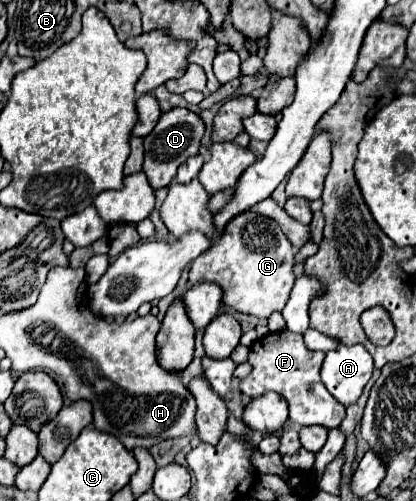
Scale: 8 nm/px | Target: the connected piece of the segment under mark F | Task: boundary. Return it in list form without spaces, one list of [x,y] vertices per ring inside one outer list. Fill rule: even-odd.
[[[288,329],[268,333],[266,337],[260,337],[252,343],[248,357],[252,373],[242,379],[240,389],[250,397],[258,397],[268,391],[280,393],[288,401],[290,421],[298,425],[324,425],[328,429],[340,427],[346,409],[328,393],[320,381],[320,367],[324,357],[326,355],[322,351],[308,351],[300,333],[292,333]]]

